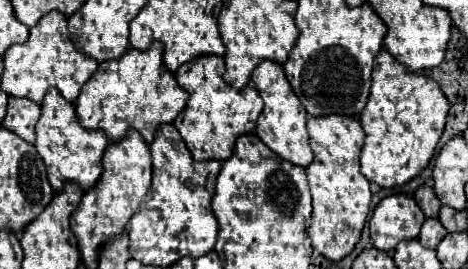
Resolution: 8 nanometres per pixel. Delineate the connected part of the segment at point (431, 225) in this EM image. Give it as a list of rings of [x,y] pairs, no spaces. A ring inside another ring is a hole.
[[[431,217],[431,219],[425,219],[423,227],[421,227],[421,233],[419,233],[419,241],[429,247],[429,249],[435,249],[437,243],[447,235],[443,223],[437,219],[437,217]]]

